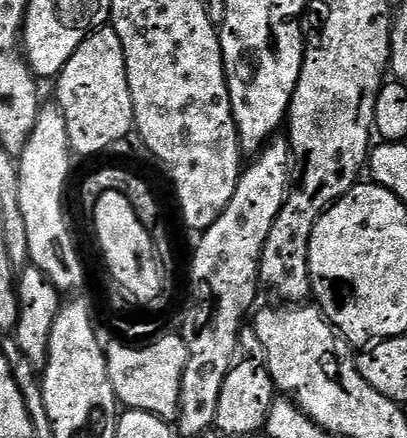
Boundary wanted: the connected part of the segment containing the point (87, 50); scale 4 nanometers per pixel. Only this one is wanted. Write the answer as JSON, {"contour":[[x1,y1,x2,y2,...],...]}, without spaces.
{"contour":[[103,26,91,32,90,37,84,42,80,42,76,54,68,58,64,70,57,76,56,84,58,84,56,103,64,114,64,122,68,122,70,147,77,155,79,152,82,156,94,156,97,152,112,147,117,140,124,139,129,132,131,135,134,128,132,94,128,90,124,46,120,46,120,38,114,28]]}

